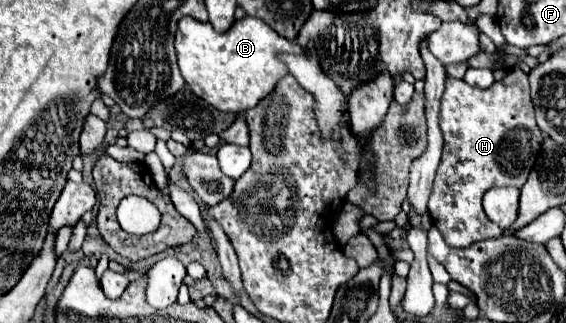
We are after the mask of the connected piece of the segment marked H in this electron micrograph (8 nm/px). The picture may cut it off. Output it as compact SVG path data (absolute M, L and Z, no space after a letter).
M513 67L505 79L495 81L489 89L477 89L461 79L447 77L439 123L445 145L429 197L433 225L451 247L467 247L475 241L501 237L503 229L485 217L481 197L499 185L515 185L521 189L545 139L535 123L527 73Z

